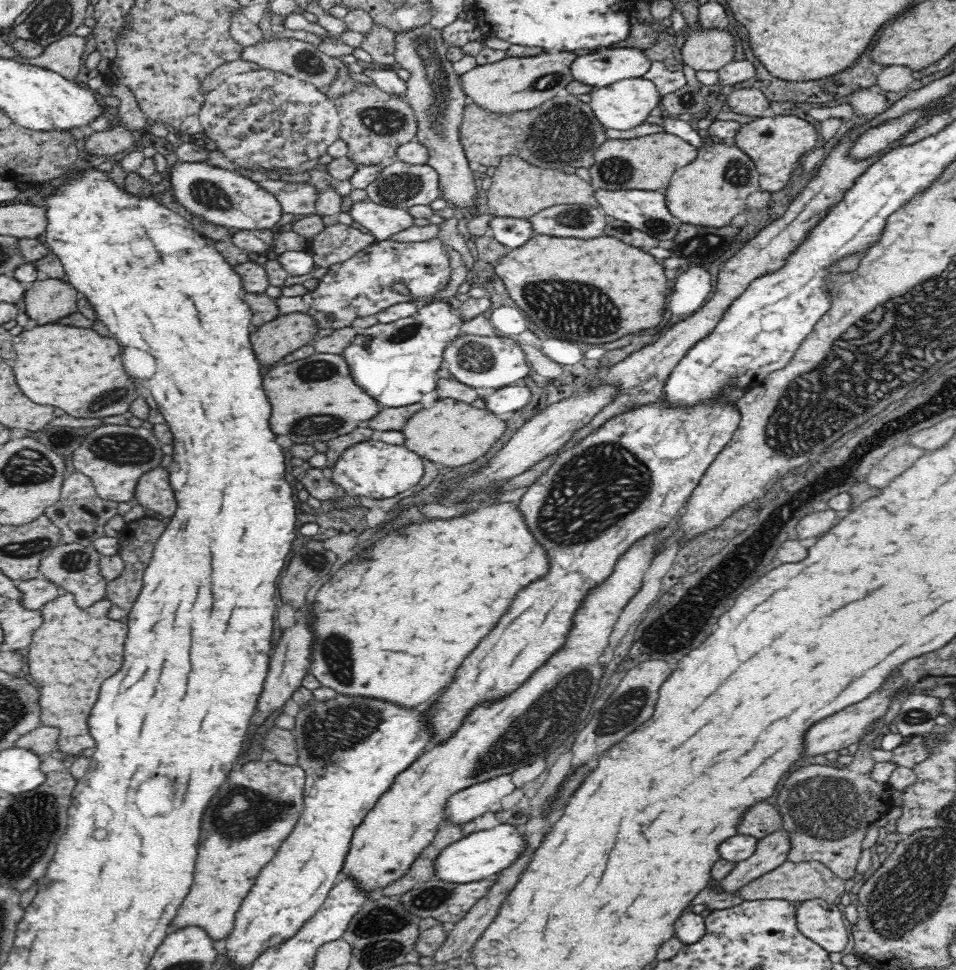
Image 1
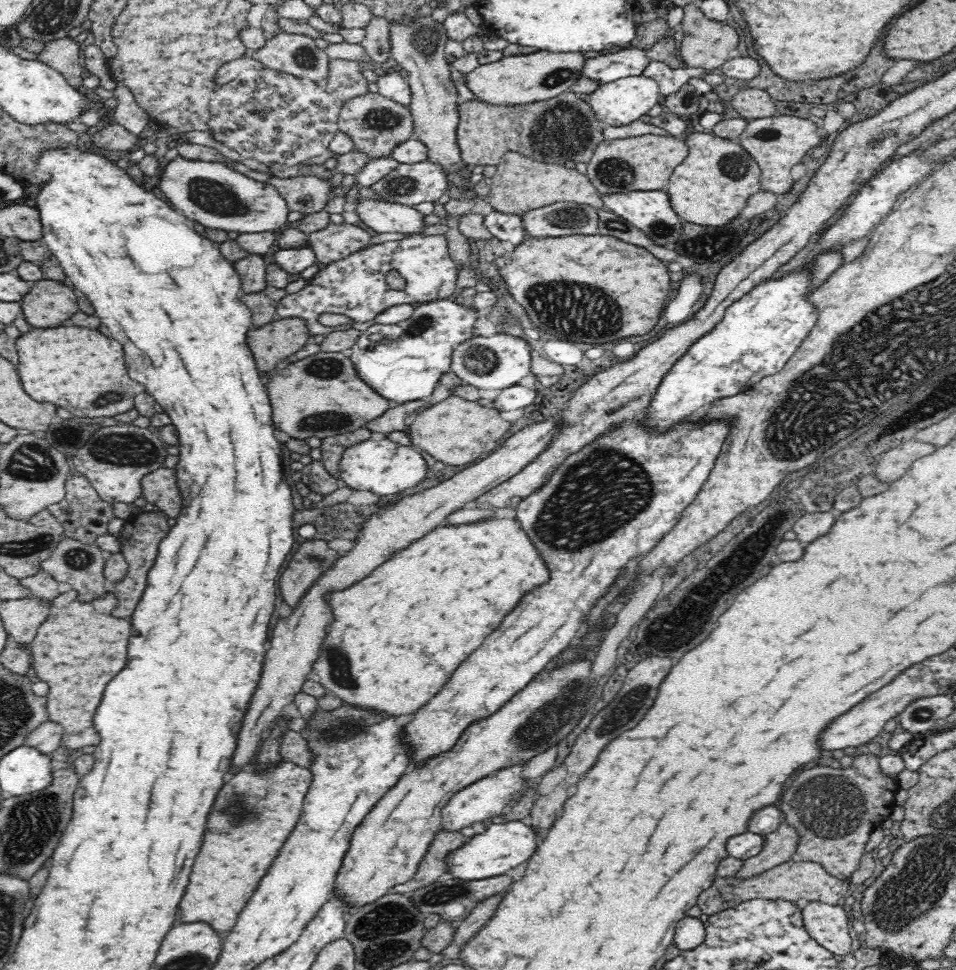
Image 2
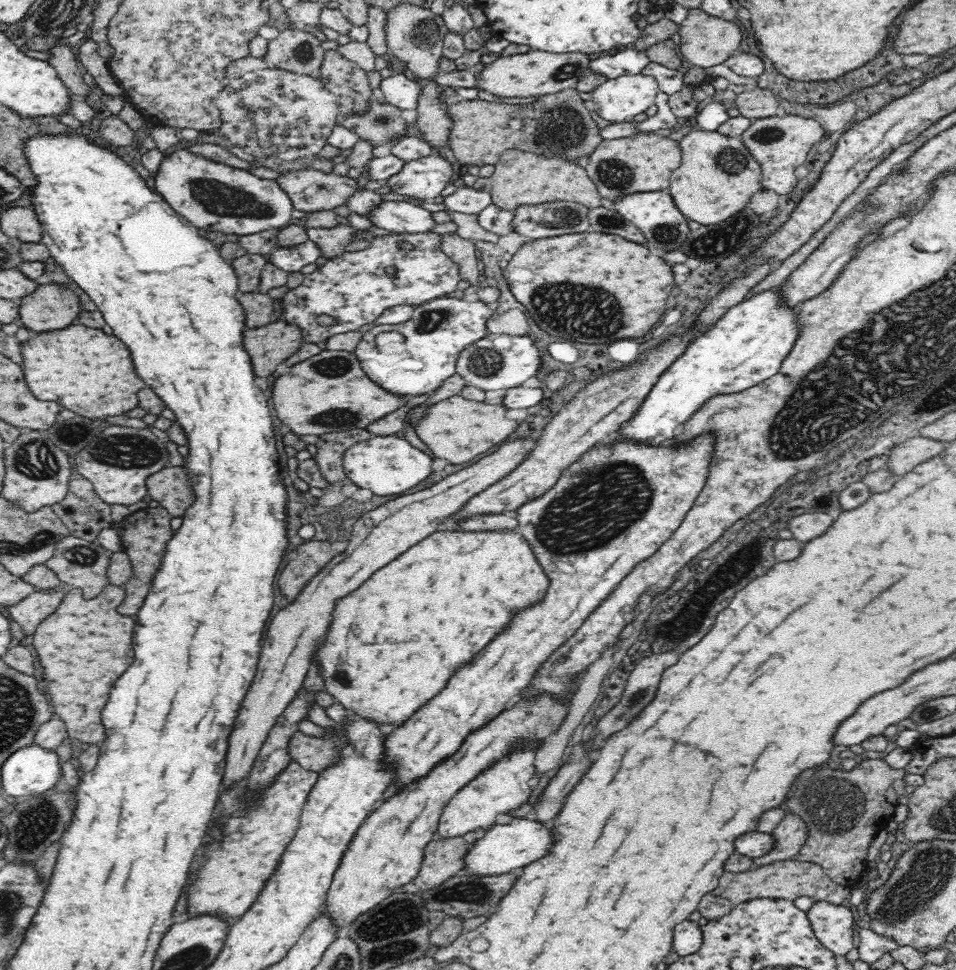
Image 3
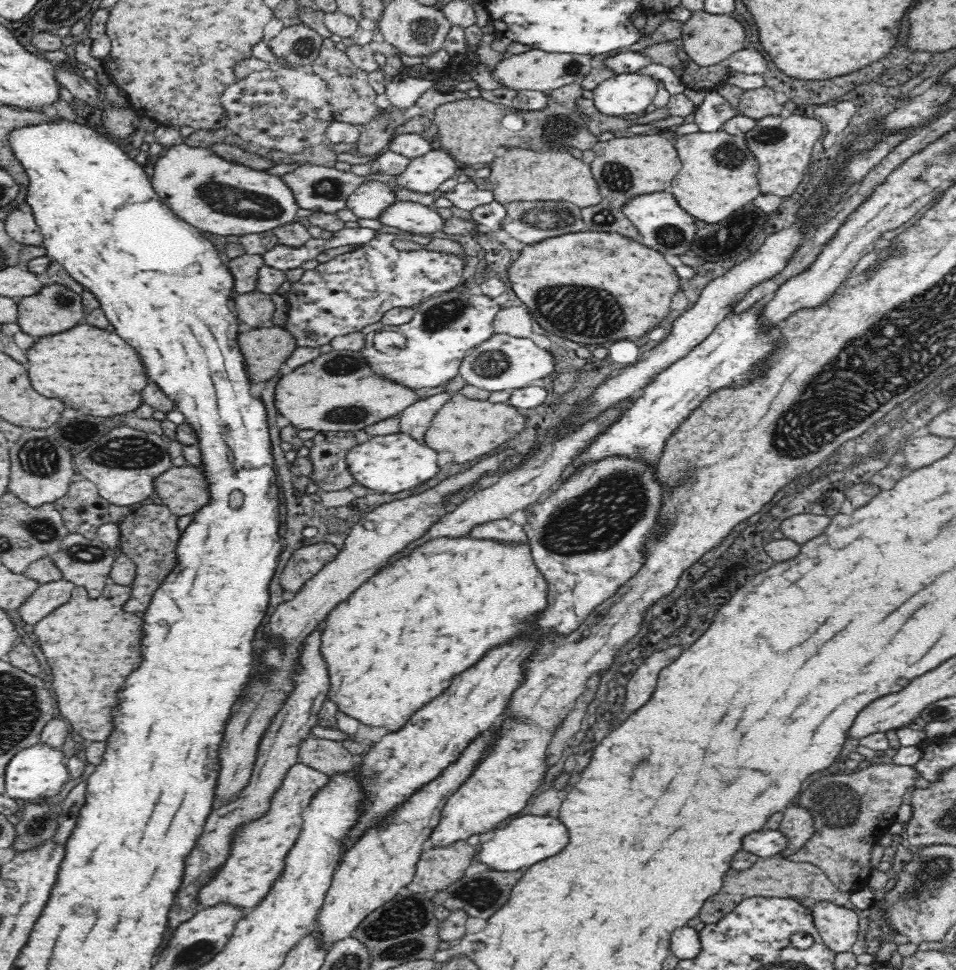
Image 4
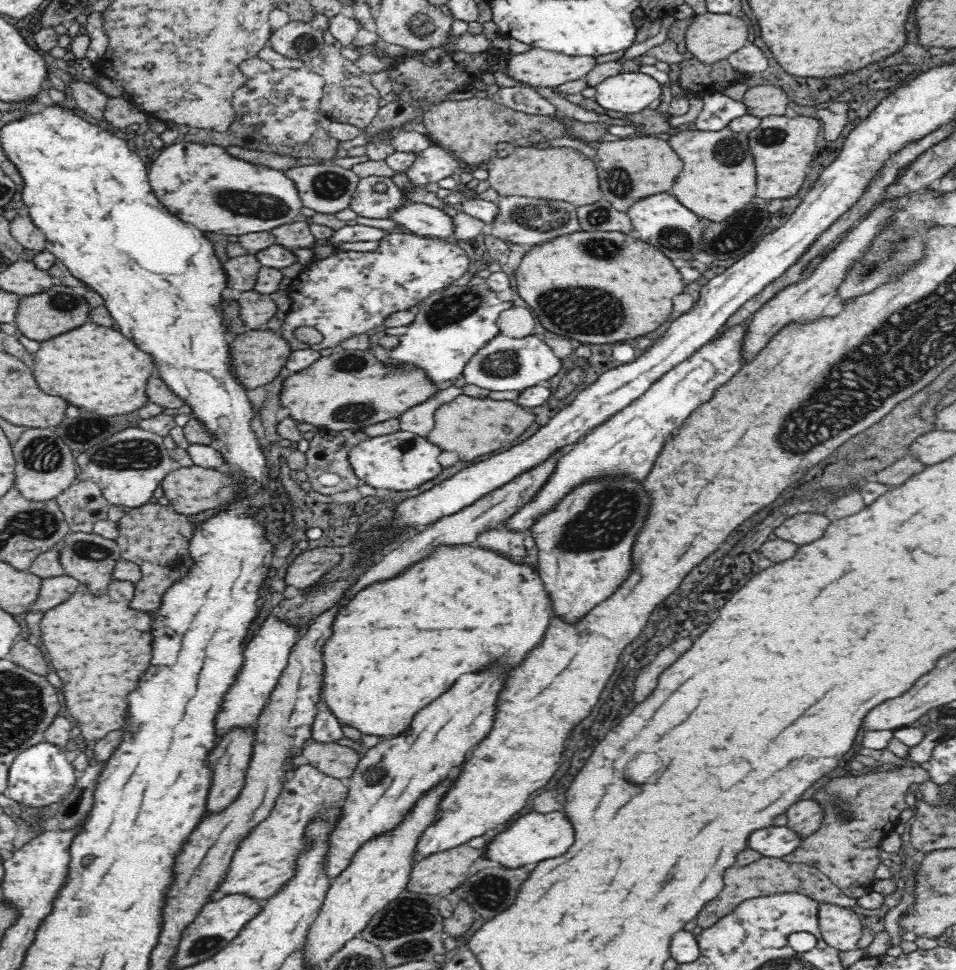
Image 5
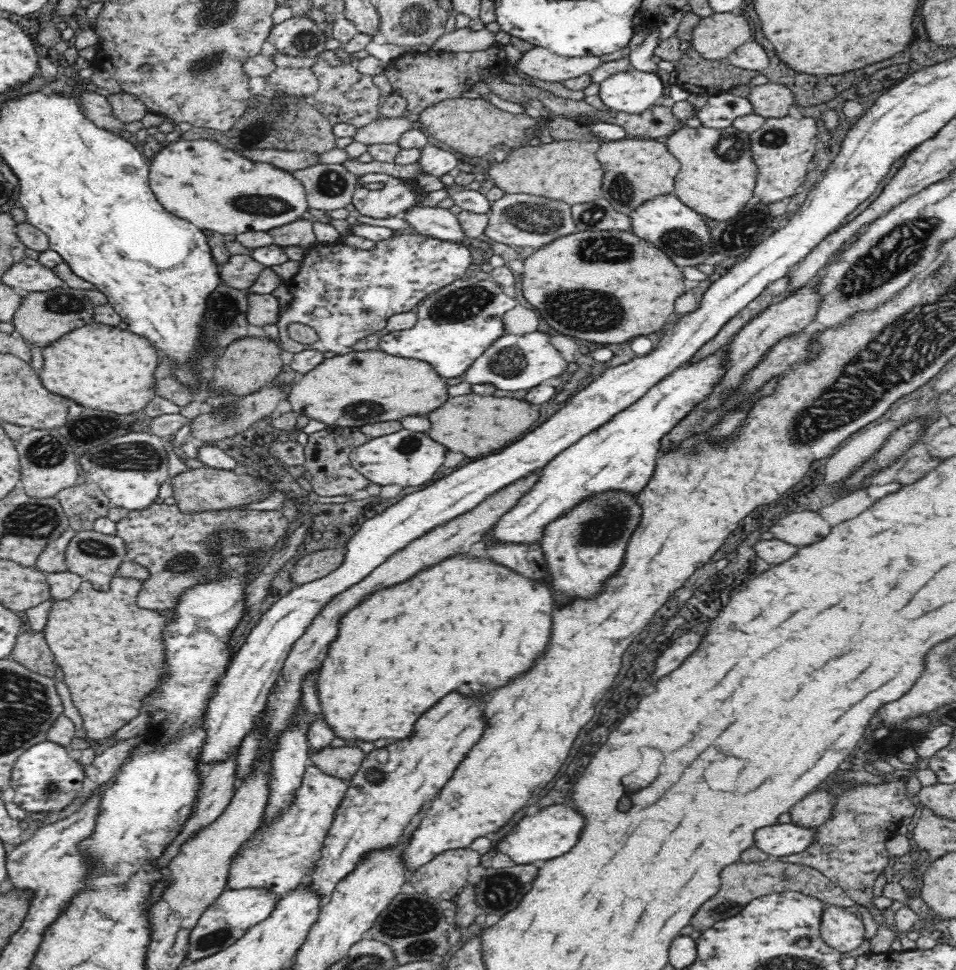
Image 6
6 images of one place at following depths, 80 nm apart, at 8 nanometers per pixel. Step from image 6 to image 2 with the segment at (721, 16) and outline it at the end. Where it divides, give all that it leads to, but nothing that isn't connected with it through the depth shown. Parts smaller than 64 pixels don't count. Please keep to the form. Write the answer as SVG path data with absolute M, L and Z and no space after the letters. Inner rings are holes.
M690 3L684 9L684 18L681 23L681 29L684 32L684 40L679 53L683 62L688 67L703 68L712 70L720 68L732 55L736 54L736 48L739 43L739 37L734 28L726 25L725 22L719 23L709 20L702 13L697 4Z

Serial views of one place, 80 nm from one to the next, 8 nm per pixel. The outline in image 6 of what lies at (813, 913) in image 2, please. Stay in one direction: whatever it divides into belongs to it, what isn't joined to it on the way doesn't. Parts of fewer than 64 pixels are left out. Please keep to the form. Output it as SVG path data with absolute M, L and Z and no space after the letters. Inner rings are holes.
M828 905L821 916L821 937L826 944L838 952L850 952L864 940L862 920L850 913L846 907Z

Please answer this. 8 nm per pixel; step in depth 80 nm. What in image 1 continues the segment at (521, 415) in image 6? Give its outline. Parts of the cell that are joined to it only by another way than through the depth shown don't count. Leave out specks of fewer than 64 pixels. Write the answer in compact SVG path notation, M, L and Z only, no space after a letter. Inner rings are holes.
M444 398L438 400L432 408L420 410L416 416L411 416L406 420L400 432L406 440L404 446L410 448L412 452L432 460L432 462L442 462L444 466L462 466L468 462L474 462L476 458L484 456L504 434L506 424L498 420L492 412L488 410L478 410L470 404Z

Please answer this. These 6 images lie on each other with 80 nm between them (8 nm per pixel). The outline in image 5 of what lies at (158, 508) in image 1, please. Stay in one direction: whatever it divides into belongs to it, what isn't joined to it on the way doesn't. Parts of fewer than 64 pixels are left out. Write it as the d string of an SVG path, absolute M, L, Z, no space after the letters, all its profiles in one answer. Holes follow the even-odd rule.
M196 465L190 467L180 466L178 469L172 470L170 474L166 474L161 480L160 486L162 487L164 497L168 499L169 505L174 508L174 511L188 518L205 510L219 508L236 496L232 477L228 477L226 473L216 469Z

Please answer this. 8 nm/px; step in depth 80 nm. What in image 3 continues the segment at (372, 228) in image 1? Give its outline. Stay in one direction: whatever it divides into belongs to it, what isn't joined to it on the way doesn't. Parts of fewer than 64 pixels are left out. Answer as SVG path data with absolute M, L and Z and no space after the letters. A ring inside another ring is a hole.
M382 201L366 217L372 225L396 234L425 233L435 226L432 213L409 201Z

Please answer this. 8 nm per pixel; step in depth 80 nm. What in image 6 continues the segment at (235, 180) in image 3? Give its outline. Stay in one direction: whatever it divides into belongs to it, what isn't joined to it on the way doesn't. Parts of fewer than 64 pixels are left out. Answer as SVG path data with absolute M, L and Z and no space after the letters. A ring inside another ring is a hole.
M182 138L152 153L149 164L149 185L162 206L174 216L190 221L205 232L237 234L248 231L270 230L298 220L306 210L306 191L302 183L289 171L272 164L258 163L239 156L236 150L226 150L210 140L190 140Z

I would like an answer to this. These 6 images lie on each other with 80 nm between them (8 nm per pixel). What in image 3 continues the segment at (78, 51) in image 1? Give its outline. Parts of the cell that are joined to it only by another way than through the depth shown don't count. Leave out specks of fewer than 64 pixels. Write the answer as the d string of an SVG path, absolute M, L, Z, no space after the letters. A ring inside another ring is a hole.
M58 42L50 51L46 52L50 58L46 59L56 70L58 78L70 89L70 93L76 96L86 96L89 87L84 84L84 69L76 60L76 54L72 46Z

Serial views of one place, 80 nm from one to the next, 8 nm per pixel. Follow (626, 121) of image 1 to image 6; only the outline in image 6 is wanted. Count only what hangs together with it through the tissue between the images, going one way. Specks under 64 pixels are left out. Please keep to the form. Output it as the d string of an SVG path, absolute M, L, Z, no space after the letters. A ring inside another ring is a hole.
M630 70L619 72L600 83L600 98L612 111L641 114L663 96L664 84L656 74Z

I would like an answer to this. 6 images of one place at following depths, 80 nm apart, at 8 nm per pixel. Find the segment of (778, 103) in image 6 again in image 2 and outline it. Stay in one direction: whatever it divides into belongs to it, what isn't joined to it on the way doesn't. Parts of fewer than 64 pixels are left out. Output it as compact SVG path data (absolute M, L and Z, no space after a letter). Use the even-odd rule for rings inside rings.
M754 86L738 91L729 99L734 110L745 120L770 117L776 112L770 95Z

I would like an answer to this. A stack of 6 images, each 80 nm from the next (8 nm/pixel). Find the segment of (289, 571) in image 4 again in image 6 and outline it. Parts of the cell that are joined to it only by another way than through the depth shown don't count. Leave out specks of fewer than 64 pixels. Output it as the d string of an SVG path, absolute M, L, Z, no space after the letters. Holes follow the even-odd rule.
M334 549L312 552L296 562L290 580L298 586L314 582L336 571L344 560L344 554Z

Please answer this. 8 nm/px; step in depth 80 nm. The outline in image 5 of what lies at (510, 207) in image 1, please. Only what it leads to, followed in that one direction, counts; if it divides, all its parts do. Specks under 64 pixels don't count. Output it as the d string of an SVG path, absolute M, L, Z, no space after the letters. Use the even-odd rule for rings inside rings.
M533 146L516 147L506 158L494 156L486 164L489 172L488 182L490 188L494 189L502 198L507 196L520 196L528 198L539 198L544 200L561 200L573 204L576 208L594 204L603 199L596 165L592 160L588 160L580 151L574 148L544 148L539 150Z

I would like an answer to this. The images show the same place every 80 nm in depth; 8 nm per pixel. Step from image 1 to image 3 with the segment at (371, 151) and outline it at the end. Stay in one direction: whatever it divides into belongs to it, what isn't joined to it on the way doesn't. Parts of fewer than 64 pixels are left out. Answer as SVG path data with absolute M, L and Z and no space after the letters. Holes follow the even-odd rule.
M372 97L368 98L368 106L362 110L362 112L348 112L348 116L344 116L339 119L339 124L346 129L354 131L354 134L358 135L358 140L368 141L373 149L387 146L387 145L396 145L397 142L404 136L407 136L406 120L402 117L401 109L392 106L388 102L380 102L378 98Z

